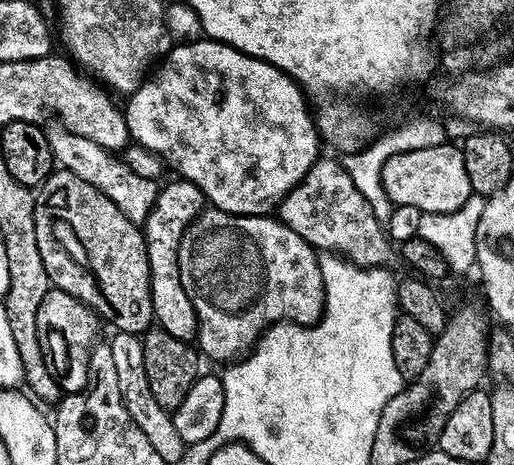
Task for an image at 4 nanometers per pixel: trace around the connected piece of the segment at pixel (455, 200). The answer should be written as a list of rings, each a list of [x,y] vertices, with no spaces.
[[[424,145],[421,149],[408,147],[403,153],[385,156],[378,172],[380,172],[380,185],[384,188],[385,195],[392,200],[393,206],[418,207],[421,214],[453,213],[474,196],[470,187],[470,178],[466,175],[463,152],[457,146],[456,149],[452,145]]]

